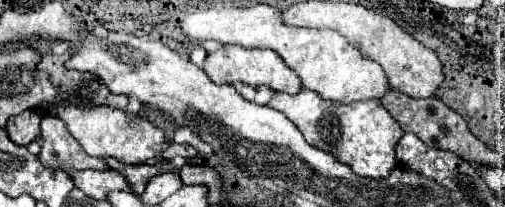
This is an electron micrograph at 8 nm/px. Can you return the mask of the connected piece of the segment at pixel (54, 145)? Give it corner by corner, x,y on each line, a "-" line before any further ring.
45,115
41,119
39,145
41,145
39,153
41,165
49,169
63,169
65,173
69,173
69,177
85,169
97,169
97,171
109,169
109,165
103,159
89,157
77,145
77,141
71,137
71,133
67,131
65,123
59,117

